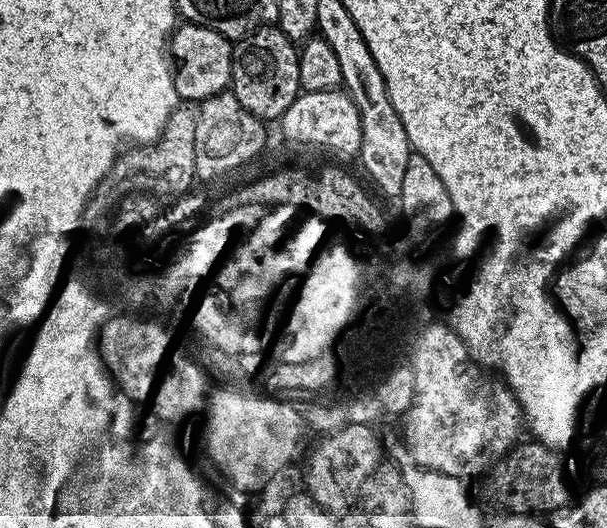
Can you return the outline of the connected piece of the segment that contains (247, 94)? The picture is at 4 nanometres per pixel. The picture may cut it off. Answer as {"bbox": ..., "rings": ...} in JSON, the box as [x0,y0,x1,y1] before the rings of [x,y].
{"bbox":[230,25,301,121],"rings":[[[264,25],[234,40],[231,48],[230,90],[241,105],[260,121],[282,120],[285,109],[301,93],[299,85],[299,52],[277,25]]]}

